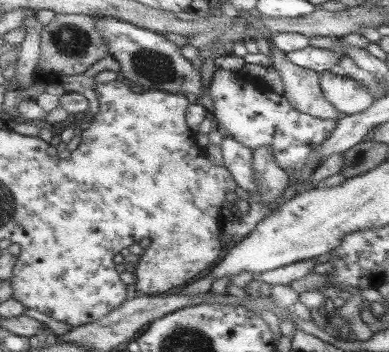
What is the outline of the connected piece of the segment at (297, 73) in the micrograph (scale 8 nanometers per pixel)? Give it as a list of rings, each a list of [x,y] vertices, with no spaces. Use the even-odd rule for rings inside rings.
[[[273,45],[270,50],[270,64],[282,80],[286,101],[299,112],[323,120],[336,121],[340,115],[324,99],[319,88],[319,74],[287,62],[285,54],[274,49]]]

